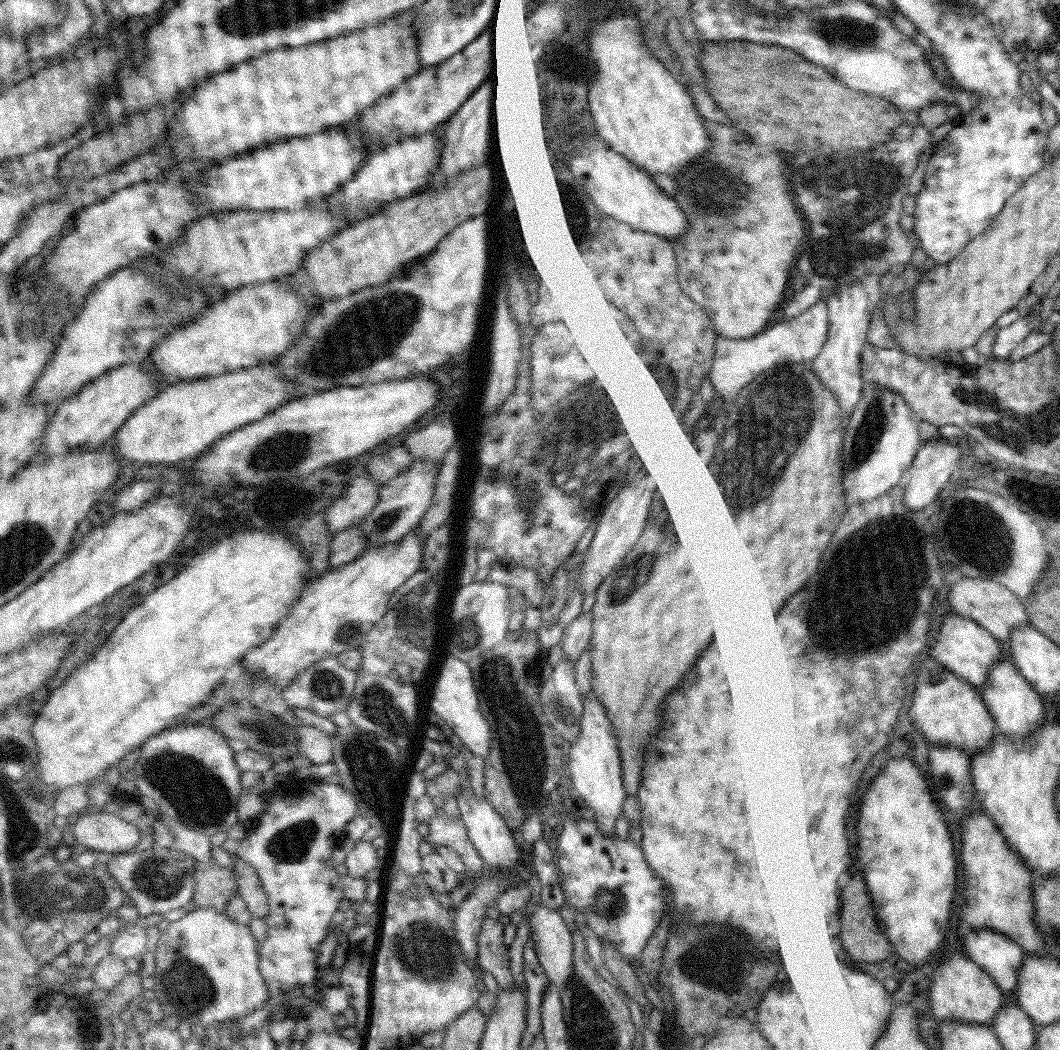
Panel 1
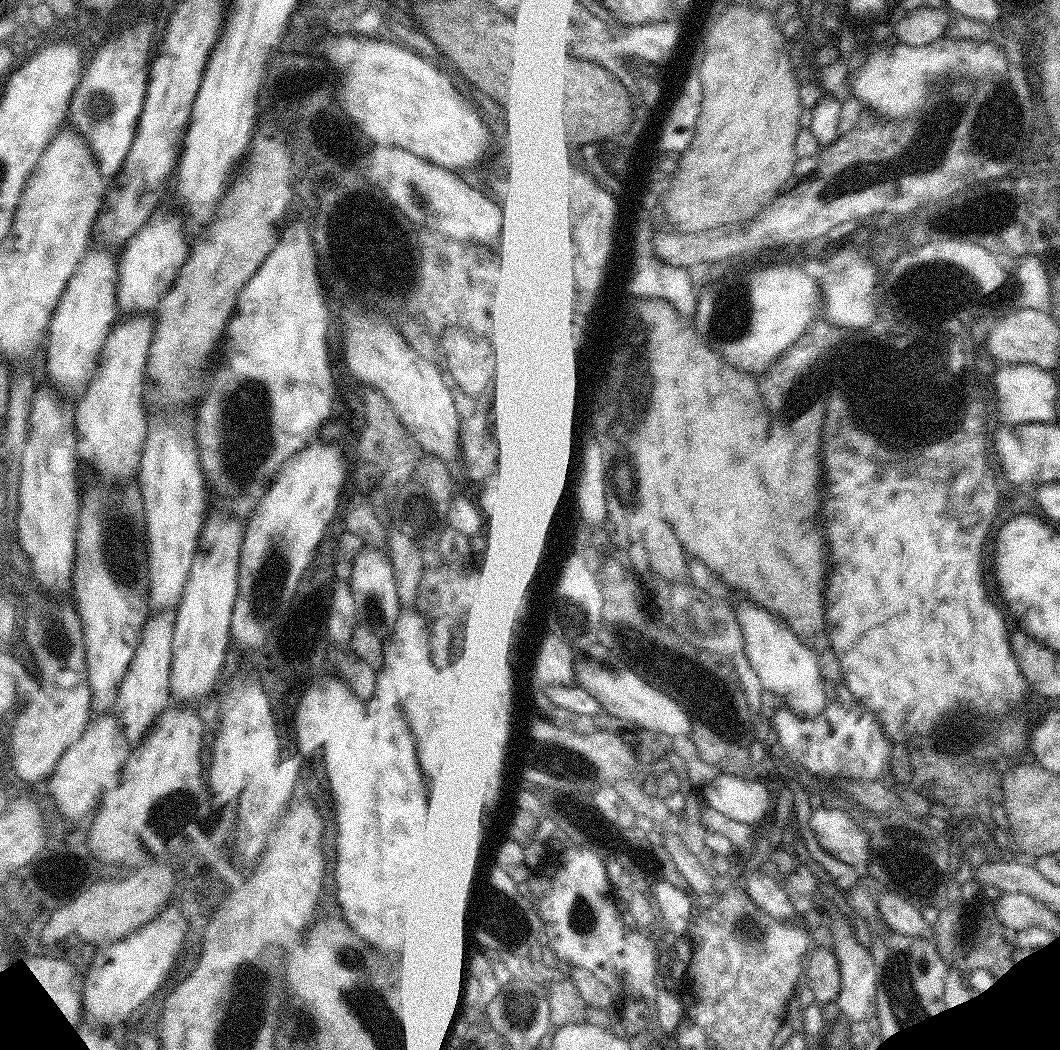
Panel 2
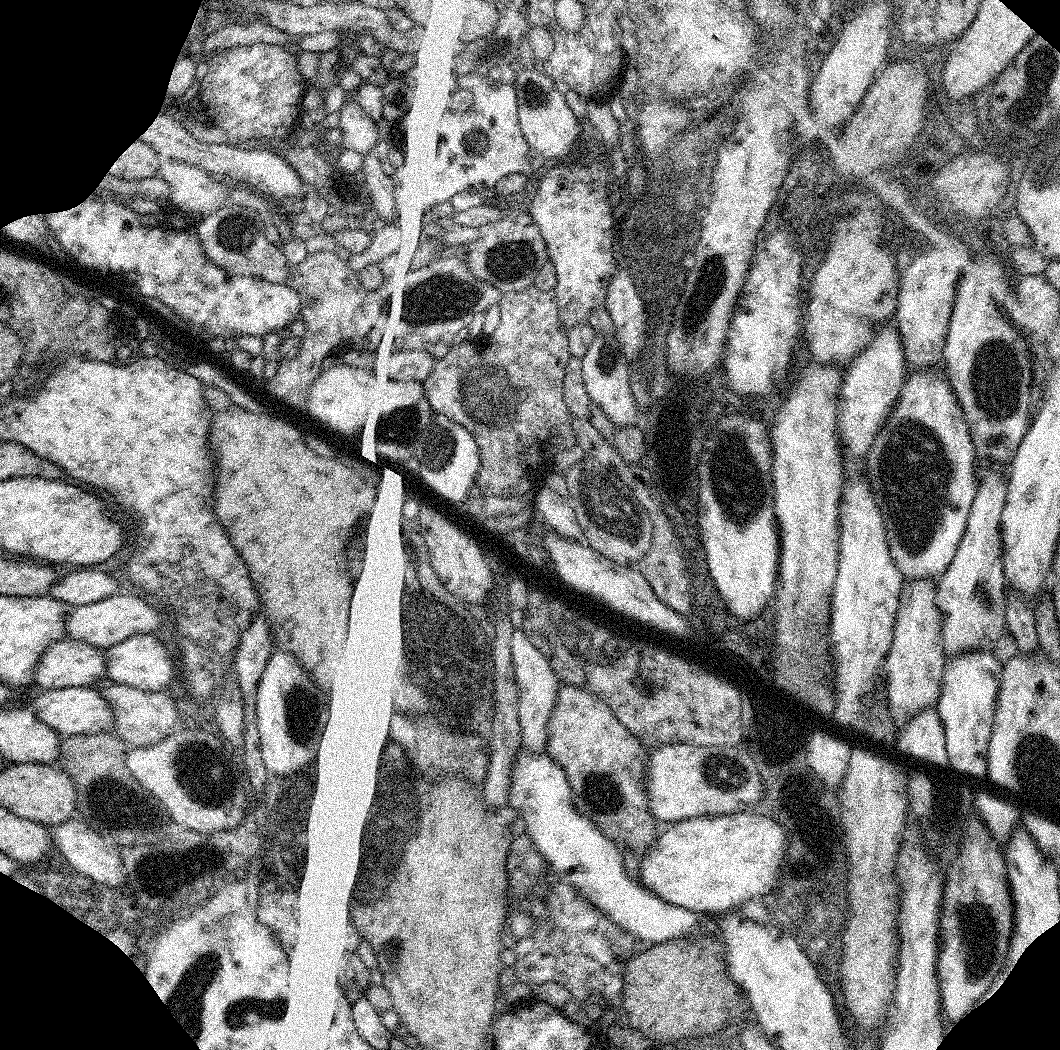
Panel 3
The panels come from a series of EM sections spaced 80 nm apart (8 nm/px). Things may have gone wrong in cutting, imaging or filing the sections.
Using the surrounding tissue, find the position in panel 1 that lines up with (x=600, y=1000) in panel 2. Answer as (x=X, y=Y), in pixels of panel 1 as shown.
(x=255, y=911)

